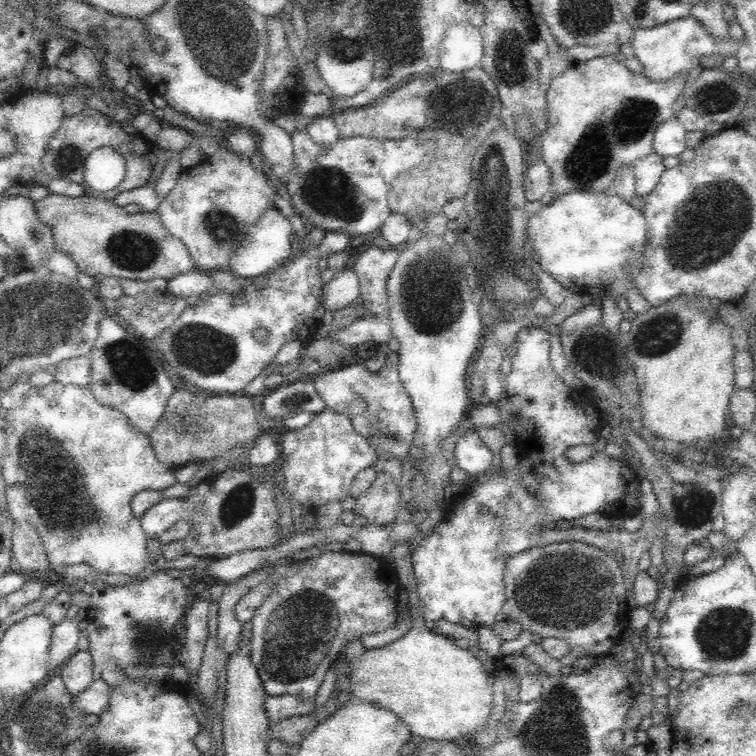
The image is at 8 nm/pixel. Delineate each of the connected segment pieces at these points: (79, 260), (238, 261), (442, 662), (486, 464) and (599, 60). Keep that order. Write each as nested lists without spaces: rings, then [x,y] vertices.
[[[49,193],[42,200],[34,202],[34,205],[38,218],[52,228],[56,250],[71,256],[78,270],[90,277],[104,274],[106,277],[124,277],[140,282],[148,282],[155,278],[168,281],[176,275],[196,269],[185,244],[168,233],[155,212],[149,213],[141,210],[138,213],[129,214],[113,199],[104,200],[104,198],[86,194],[80,197],[70,197]]]
[[[270,205],[259,219],[231,254],[228,268],[234,270],[238,276],[254,278],[260,274],[268,274],[272,268],[290,259],[294,254],[290,243],[295,231],[292,229],[288,217],[282,215],[275,206]]]
[[[414,614],[410,630],[402,638],[380,648],[366,649],[357,659],[346,663],[350,664],[351,670],[345,687],[349,688],[352,699],[392,710],[406,722],[414,736],[426,740],[454,741],[489,728],[487,720],[494,703],[492,684],[487,679],[490,670],[484,669],[479,657],[470,648],[462,649],[454,644],[453,638],[430,631],[424,625],[422,614]]]
[[[463,430],[455,449],[455,465],[466,470],[468,476],[479,475],[486,470],[493,470],[493,455],[476,430]]]
[[[621,51],[609,56],[600,56],[587,61],[573,61],[568,69],[551,80],[547,88],[546,100],[548,116],[547,128],[539,133],[542,161],[548,166],[553,195],[566,192],[604,192],[613,183],[616,173],[622,168],[634,166],[640,158],[654,152],[653,138],[656,129],[674,117],[672,105],[683,92],[689,80],[687,72],[680,72],[671,80],[656,83],[628,70]]]

